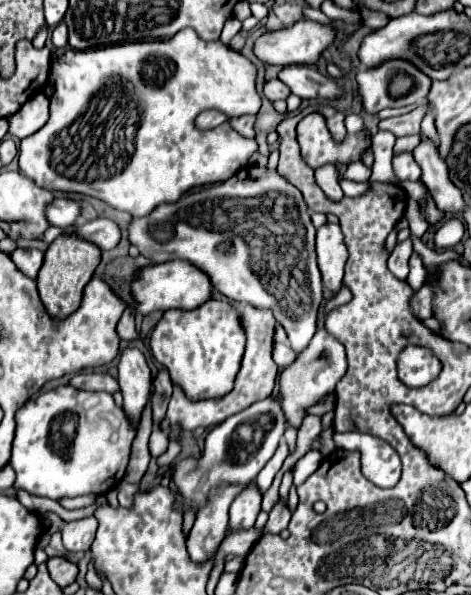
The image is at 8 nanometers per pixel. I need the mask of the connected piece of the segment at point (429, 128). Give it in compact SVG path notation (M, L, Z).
M430 108L421 122L421 134L425 137L430 138L436 144L436 147L439 149L440 142L437 137L434 117L434 111L432 108Z

